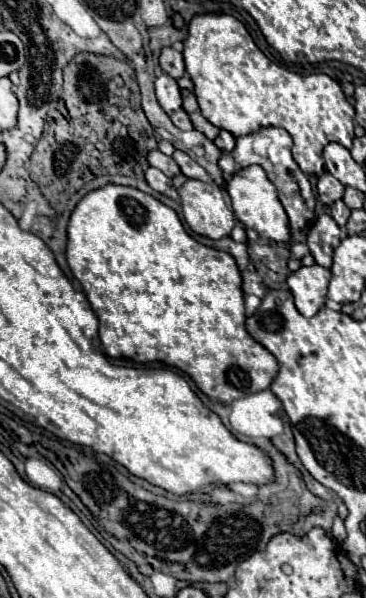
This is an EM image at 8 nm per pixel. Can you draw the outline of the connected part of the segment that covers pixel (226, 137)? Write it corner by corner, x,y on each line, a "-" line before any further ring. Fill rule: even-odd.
220,130
220,134
218,134
218,138
214,140
214,144
216,144
220,150
224,150
224,152
232,152
232,150
234,150
234,144
236,144
236,138
234,138
230,132

